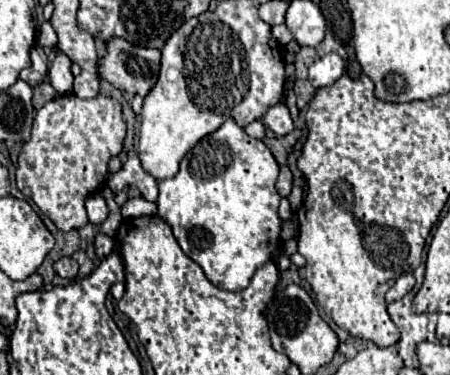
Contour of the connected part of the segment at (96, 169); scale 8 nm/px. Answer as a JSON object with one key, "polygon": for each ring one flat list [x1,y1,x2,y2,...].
{"polygon":[[67,93,45,103,33,121,31,139,21,147,17,165,17,187,33,199,59,231,67,233,89,223,85,199,95,195,107,183,109,159,119,157,127,125,123,121,121,103,99,93,93,99,81,99]]}

